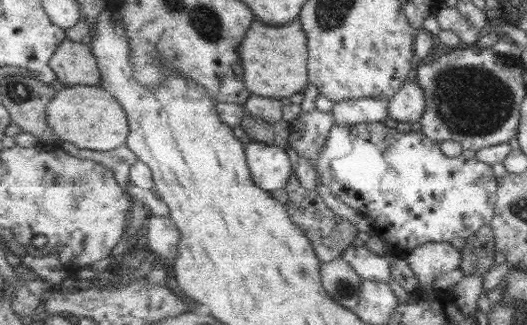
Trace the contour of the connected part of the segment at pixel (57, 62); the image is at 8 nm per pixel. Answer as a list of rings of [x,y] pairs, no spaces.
[[[66,37],[56,49],[50,66],[66,87],[102,84],[101,67],[88,41],[74,42]]]

